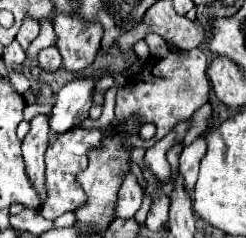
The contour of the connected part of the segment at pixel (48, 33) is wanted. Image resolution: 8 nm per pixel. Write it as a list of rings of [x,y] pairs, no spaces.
[[[44,17],[40,21],[40,35],[32,41],[30,49],[28,49],[28,59],[36,59],[36,53],[44,47],[51,47],[55,44],[55,33],[50,17]]]

